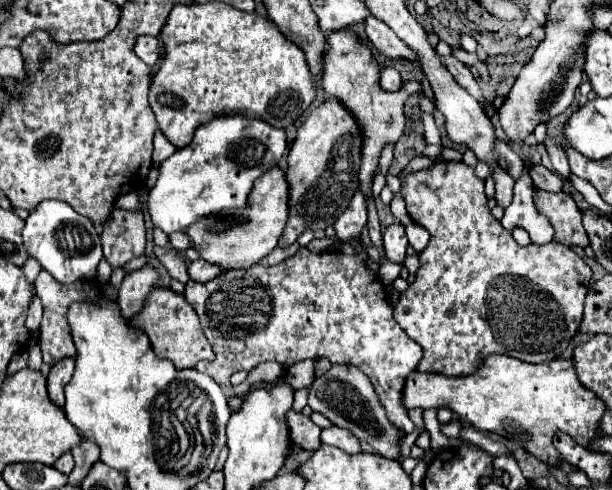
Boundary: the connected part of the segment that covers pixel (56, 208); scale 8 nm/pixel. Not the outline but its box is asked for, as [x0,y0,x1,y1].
[22,200,104,284]

